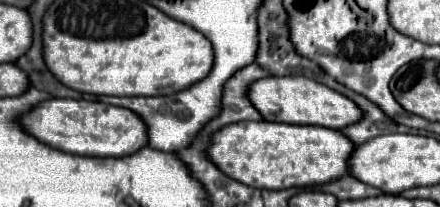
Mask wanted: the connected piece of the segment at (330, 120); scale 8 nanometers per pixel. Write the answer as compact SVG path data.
M265 77L249 87L249 99L253 107L259 109L263 119L277 123L293 125L321 125L329 129L345 129L353 123L359 123L363 111L357 105L337 91L325 87L307 77Z

